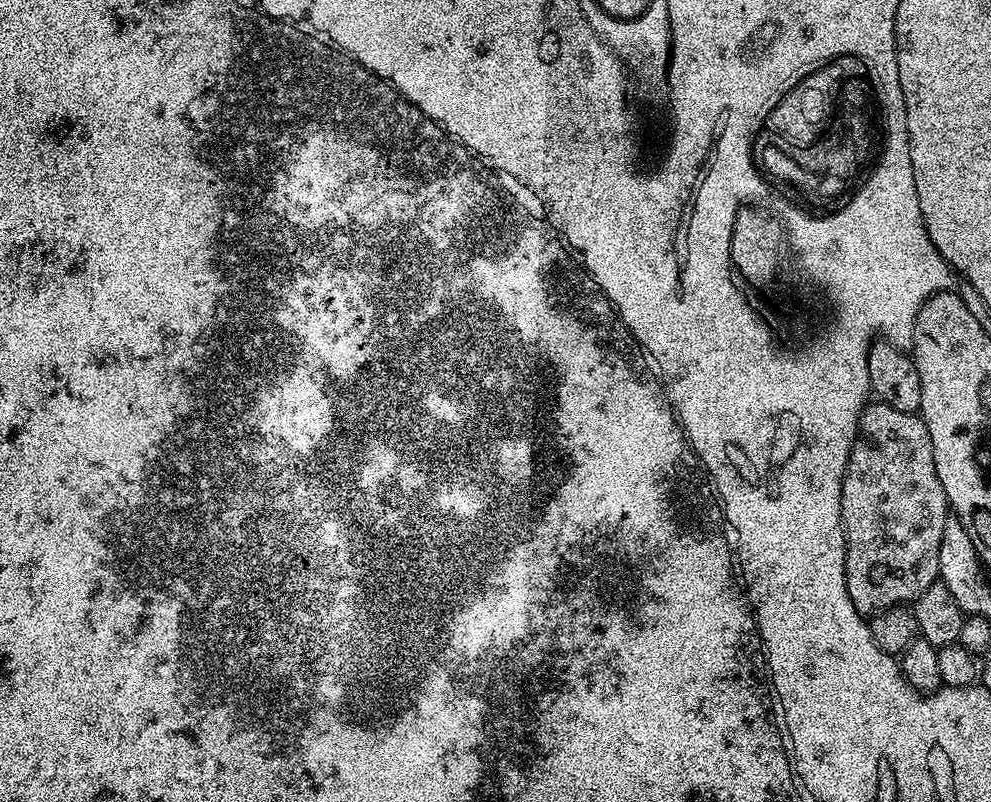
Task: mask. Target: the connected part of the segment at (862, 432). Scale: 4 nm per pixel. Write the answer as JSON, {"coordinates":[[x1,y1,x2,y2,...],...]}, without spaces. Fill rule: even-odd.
{"coordinates":[[872,402,865,407,860,416,860,428,856,432,856,441,850,450,850,458,846,466,846,474,842,482,842,506,840,520,844,524,844,569,846,570,846,586,857,612,865,618,871,618,886,608,899,608,911,605,925,596,932,584,940,579,938,570,938,550,942,546,942,530,950,519,950,505,946,498,946,490,942,490,942,482,938,482,938,470,934,466,934,446,930,442,930,434,926,430,923,419,915,412,894,410,894,406,883,402]]}

